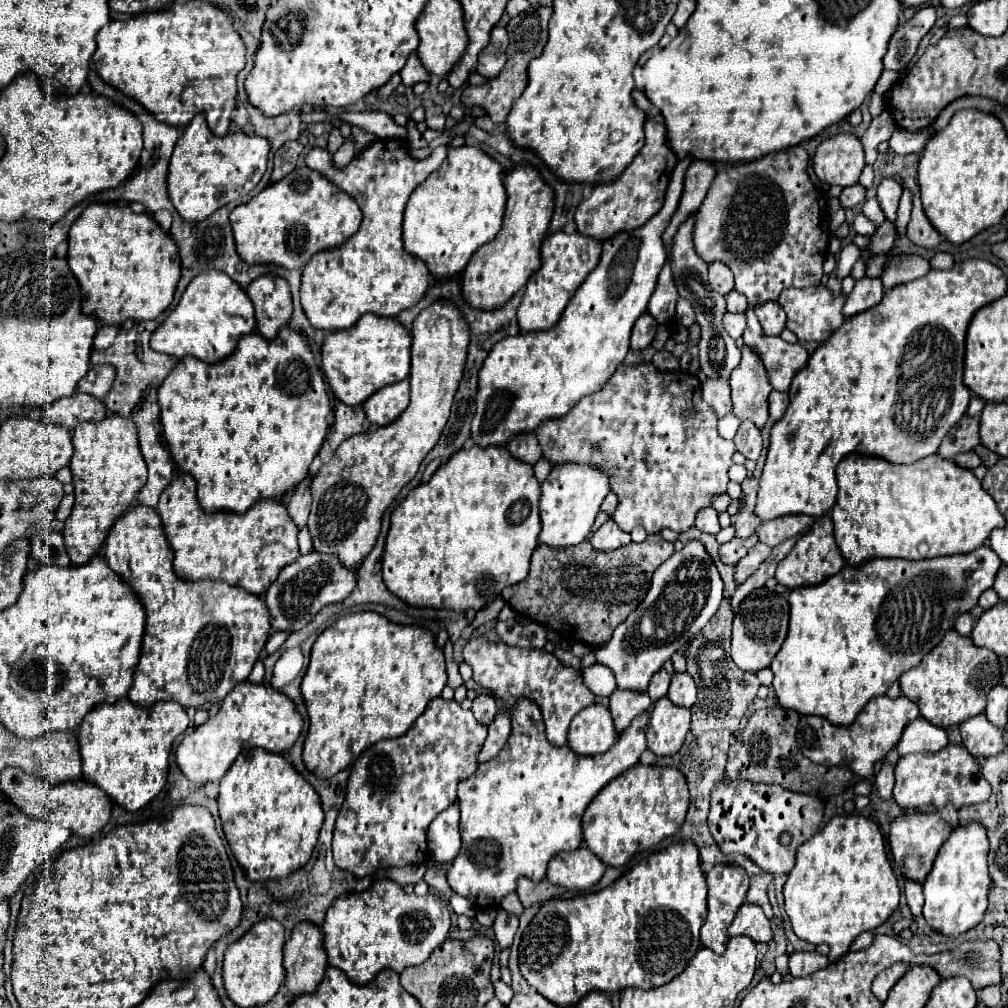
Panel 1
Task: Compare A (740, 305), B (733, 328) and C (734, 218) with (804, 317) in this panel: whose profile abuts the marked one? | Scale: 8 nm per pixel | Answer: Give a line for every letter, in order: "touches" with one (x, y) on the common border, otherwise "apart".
A: apart
B: apart
C: touches (797, 288)

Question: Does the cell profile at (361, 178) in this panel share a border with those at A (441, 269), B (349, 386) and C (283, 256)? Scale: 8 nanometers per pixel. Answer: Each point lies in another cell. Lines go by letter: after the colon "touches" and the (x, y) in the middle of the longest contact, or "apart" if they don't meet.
A: touches (404, 210)
B: touches (360, 317)
C: touches (348, 195)

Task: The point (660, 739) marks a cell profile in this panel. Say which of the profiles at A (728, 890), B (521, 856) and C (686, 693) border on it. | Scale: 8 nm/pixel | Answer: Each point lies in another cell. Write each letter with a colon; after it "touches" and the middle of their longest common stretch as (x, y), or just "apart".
A: apart
B: touches (644, 731)
C: touches (675, 703)

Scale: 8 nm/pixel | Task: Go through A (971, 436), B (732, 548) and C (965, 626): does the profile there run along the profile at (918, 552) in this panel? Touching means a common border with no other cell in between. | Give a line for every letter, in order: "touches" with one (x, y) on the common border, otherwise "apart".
A: touches (945, 457)
B: apart
C: apart

